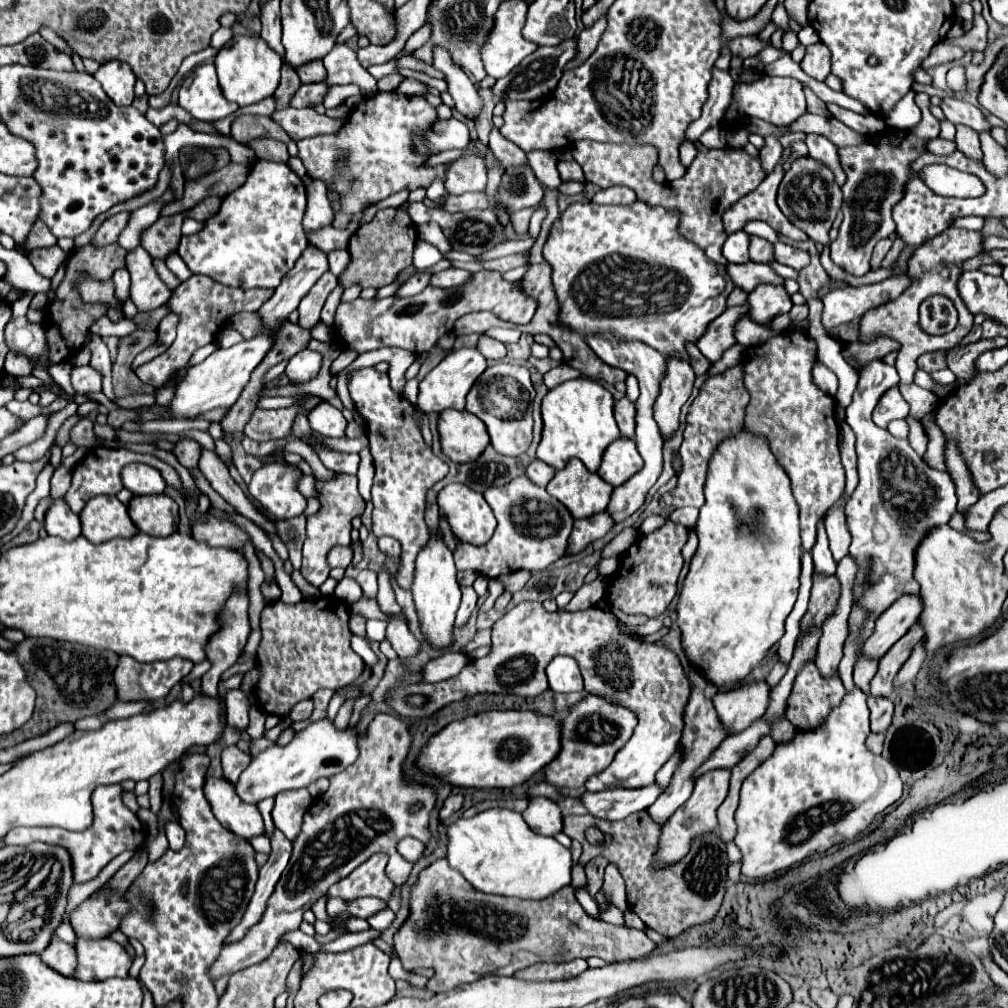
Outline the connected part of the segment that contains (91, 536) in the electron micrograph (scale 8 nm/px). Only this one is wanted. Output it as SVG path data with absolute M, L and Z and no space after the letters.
M95 497L79 515L81 535L91 543L103 543L115 537L133 537L137 527L127 515L127 507L117 497Z

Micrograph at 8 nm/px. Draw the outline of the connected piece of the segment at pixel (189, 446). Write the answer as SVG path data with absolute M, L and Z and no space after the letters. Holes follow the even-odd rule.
M181 439L181 441L177 441L175 455L183 467L187 467L187 469L197 467L197 461L201 457L201 445L195 439ZM179 449L181 449L181 455L179 455Z

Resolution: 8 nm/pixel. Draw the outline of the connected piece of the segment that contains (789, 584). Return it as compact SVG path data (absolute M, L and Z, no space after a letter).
M745 429L739 433L739 437L733 437L729 441L723 441L717 447L717 453L713 453L711 463L709 463L709 473L707 473L707 483L705 483L705 505L699 511L697 519L697 537L699 537L699 547L691 559L689 573L683 581L679 603L677 603L677 625L681 629L681 647L687 655L689 665L699 671L709 683L713 683L717 689L735 689L741 681L745 681L751 671L767 657L769 649L779 643L779 639L785 633L785 619L791 613L795 601L797 601L797 591L799 591L799 573L801 573L801 537L799 537L799 509L797 503L793 501L791 495L791 485L789 477L785 477L785 471L777 465L767 441L763 437L749 437L751 433L745 433Z

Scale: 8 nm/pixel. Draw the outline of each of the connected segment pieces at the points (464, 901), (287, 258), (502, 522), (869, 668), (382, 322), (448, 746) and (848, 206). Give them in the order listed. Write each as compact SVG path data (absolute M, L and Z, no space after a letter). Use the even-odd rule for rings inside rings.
M445 859L435 861L425 871L421 871L419 881L411 893L411 917L403 923L399 933L395 935L395 951L405 967L405 971L413 971L417 967L433 969L433 977L429 979L427 989L433 993L451 991L463 983L473 983L485 975L505 975L513 977L517 971L535 965L535 963L567 963L577 957L601 957L607 963L627 961L627 959L645 959L649 953L657 949L643 931L629 927L615 927L601 919L589 917L579 901L575 899L575 891L571 885L557 891L557 895L547 897L545 901L517 901L515 897L493 897L487 893L477 893L455 869L449 867Z
M257 159L247 183L223 199L219 213L207 221L203 231L181 237L177 253L191 273L207 275L223 285L277 289L307 247L301 225L305 205L305 185L289 165Z
M521 475L503 487L487 489L483 495L487 503L493 507L493 513L497 517L497 529L493 537L479 547L459 541L455 537L457 551L454 551L453 557L459 571L471 569L491 579L505 573L513 573L517 569L543 571L567 553L573 517L567 511L567 507L561 505L555 497L551 497L543 487L537 487L533 481Z
M875 359L861 369L859 383L853 393L853 401L847 407L847 423L857 437L855 449L857 449L857 473L859 473L859 483L845 505L847 529L851 533L849 555L855 559L857 567L859 567L857 577L855 577L855 587L853 587L853 601L857 601L867 611L867 619L857 633L857 659L853 665L853 681L867 695L869 695L869 681L877 673L879 661L863 655L863 643L873 635L875 619L889 605L893 605L893 601L897 601L905 593L919 591L919 585L913 577L915 551L917 551L919 543L929 535L931 529L935 529L939 525L947 525L951 521L951 515L955 513L955 505L957 505L957 497L953 493L953 481L947 473L925 465L923 459L909 447L907 439L895 439L887 429L877 429L877 425L873 425L873 421L871 421L871 413L873 413L877 401L881 399L881 395L889 387L895 387L897 383L899 383L897 369L887 365L883 359ZM891 451L899 451L901 456L913 461L911 463L917 472L925 473L925 485L929 485L929 493L923 497L923 501L927 501L927 497L931 499L931 501L927 501L929 509L917 507L917 517L913 517L913 519L905 517L899 509L893 509L885 503L885 501L889 502L892 497L881 495L881 487L883 487L881 467Z
M477 271L469 285L461 289L435 289L427 285L421 293L413 297L385 297L385 299L353 299L341 301L335 311L335 333L339 333L339 343L345 349L357 353L381 349L381 347L401 347L411 353L429 351L441 335L453 329L453 323L473 311L491 311L503 321L515 325L525 325L531 321L537 309L535 301L521 297L521 289L513 289L513 283L505 281L497 271Z
M483 711L473 717L455 721L439 731L421 751L419 767L423 771L443 777L451 785L481 787L481 789L505 789L529 781L537 771L545 769L561 751L561 721L539 711Z
M917 93L915 103L919 109L923 109L923 119L909 131L885 129L869 137L861 145L839 149L839 159L847 173L847 181L841 187L843 223L839 227L839 237L831 243L831 259L835 265L839 265L851 275L865 275L869 271L871 251L875 243L895 233L891 211L897 205L897 201L901 201L905 183L909 181L909 177L913 177L911 163L919 159L921 153L925 153L927 141L939 135L939 119L931 115L929 95ZM893 139L899 139L899 145L893 145Z

